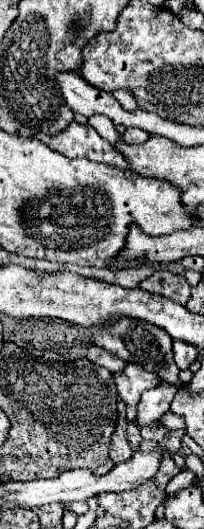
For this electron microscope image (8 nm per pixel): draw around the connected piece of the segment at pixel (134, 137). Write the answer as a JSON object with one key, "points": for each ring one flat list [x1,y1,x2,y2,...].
{"points":[[128,128,122,138,124,138,126,144,142,144,142,142,146,142,150,138,150,134,140,130,140,128]]}

